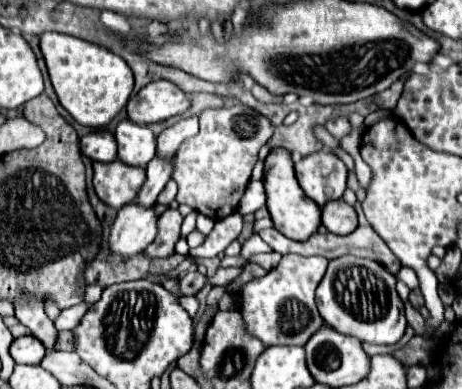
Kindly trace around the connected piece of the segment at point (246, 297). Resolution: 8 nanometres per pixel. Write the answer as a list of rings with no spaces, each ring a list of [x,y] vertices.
[[[283,255],[279,265],[265,277],[253,279],[243,285],[239,293],[241,313],[247,323],[247,331],[259,337],[267,347],[271,345],[305,345],[309,337],[323,325],[323,319],[315,305],[315,289],[323,279],[327,259]]]

